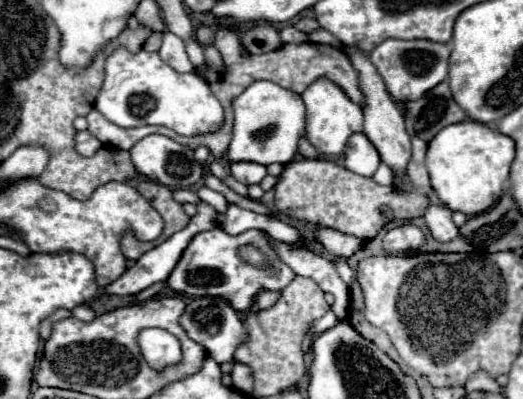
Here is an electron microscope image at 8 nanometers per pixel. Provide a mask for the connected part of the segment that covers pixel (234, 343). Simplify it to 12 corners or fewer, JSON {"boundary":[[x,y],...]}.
{"boundary":[[193,298],[181,328],[219,364],[245,340],[223,298]]}

